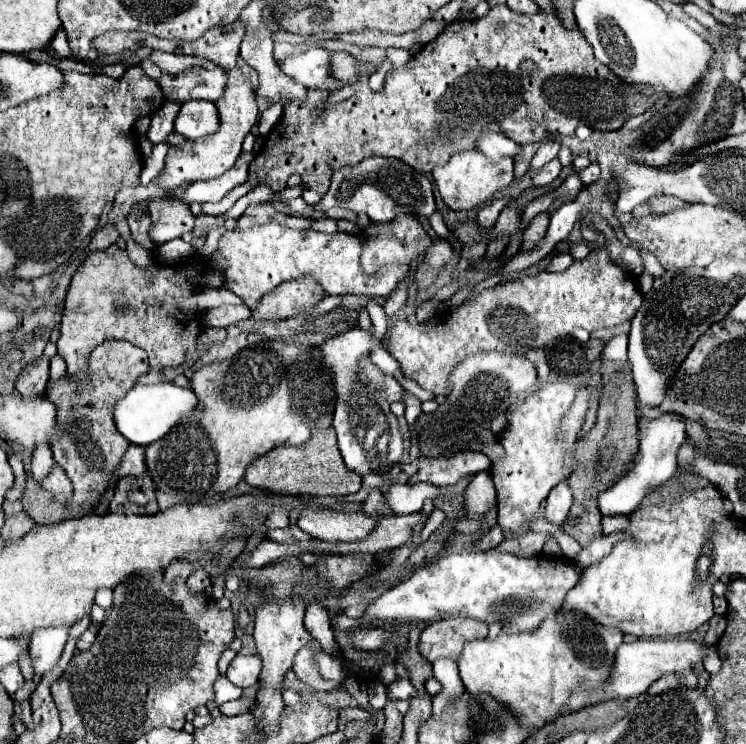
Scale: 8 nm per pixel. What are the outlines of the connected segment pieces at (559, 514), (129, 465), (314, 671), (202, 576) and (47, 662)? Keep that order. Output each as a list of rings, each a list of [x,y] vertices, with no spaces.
[[[564,480],[548,494],[548,500],[544,506],[544,520],[556,526],[562,526],[568,516],[570,506],[572,506],[572,492]]]
[[[130,444],[130,448],[124,452],[120,464],[112,470],[112,480],[120,480],[122,476],[140,476],[142,472],[146,472],[144,448]]]
[[[312,638],[312,640],[310,640],[302,650],[298,650],[298,654],[294,656],[292,670],[296,672],[296,676],[298,676],[302,682],[306,682],[308,686],[312,686],[314,690],[338,690],[338,688],[342,688],[342,686],[344,686],[342,682],[330,686],[330,682],[320,676],[316,664],[314,664],[314,658],[316,658],[318,652],[324,652],[324,650],[322,650],[320,642],[318,642],[316,638]]]
[[[198,568],[196,572],[192,572],[188,576],[188,582],[186,584],[188,584],[188,588],[192,592],[202,592],[202,594],[210,594],[212,592],[212,582],[210,582],[208,574],[202,568]]]
[[[56,626],[56,628],[36,630],[32,634],[30,658],[32,658],[36,676],[44,676],[56,666],[62,650],[68,642],[68,632],[70,632],[70,626]]]

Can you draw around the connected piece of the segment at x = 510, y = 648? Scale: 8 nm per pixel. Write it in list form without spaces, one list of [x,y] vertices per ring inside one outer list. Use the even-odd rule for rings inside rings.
[[[566,610],[546,616],[532,632],[504,626],[494,640],[468,640],[458,658],[458,672],[468,692],[486,692],[494,696],[518,714],[522,726],[536,728],[558,714],[570,692],[582,680],[588,686],[602,686],[620,644],[622,632],[618,628],[606,628],[582,612]]]

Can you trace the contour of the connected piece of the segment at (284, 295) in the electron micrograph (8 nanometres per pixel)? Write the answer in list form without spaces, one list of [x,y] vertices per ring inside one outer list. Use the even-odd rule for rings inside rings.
[[[310,276],[280,284],[276,290],[264,296],[262,304],[252,312],[252,320],[290,318],[292,314],[318,304],[324,298],[320,294],[320,286]]]

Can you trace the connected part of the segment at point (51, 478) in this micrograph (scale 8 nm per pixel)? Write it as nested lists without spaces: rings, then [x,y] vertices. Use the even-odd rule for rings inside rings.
[[[54,464],[52,470],[48,472],[48,476],[42,480],[42,488],[46,492],[50,492],[56,500],[68,502],[72,498],[72,482],[68,480],[64,468],[60,468],[58,464]]]

